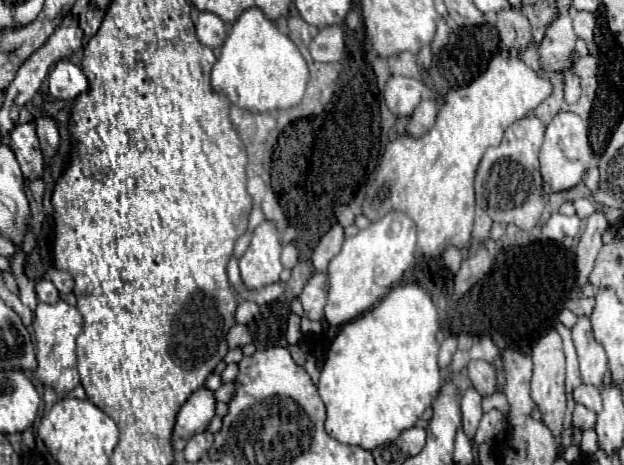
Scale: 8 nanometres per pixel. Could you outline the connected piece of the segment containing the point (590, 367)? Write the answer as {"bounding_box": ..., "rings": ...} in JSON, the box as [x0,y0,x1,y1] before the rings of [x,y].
{"bounding_box":[573,314,607,386],"rings":[[[589,314],[579,316],[577,324],[573,326],[573,342],[577,348],[583,382],[601,386],[607,372],[607,358],[605,358],[605,348],[597,342],[597,338],[593,338]]]}

